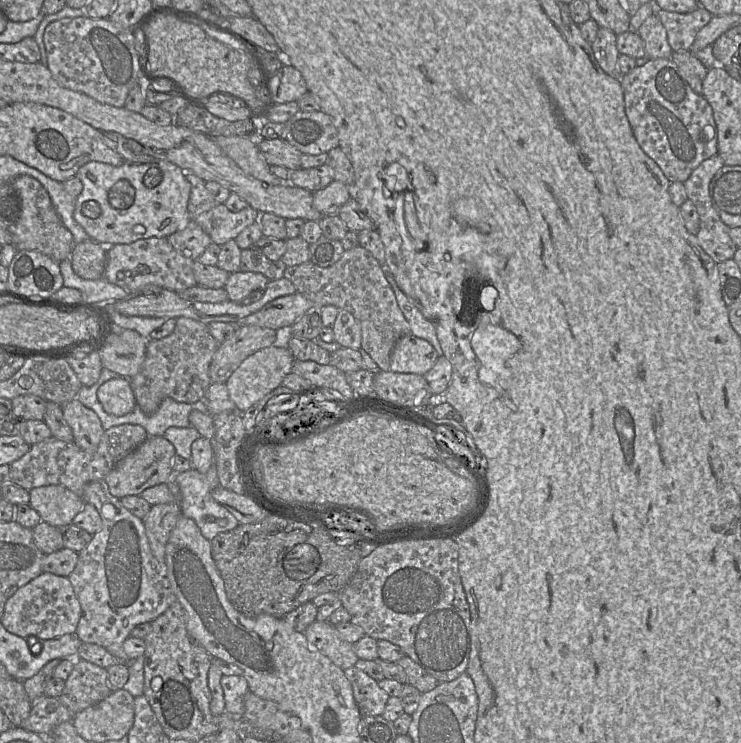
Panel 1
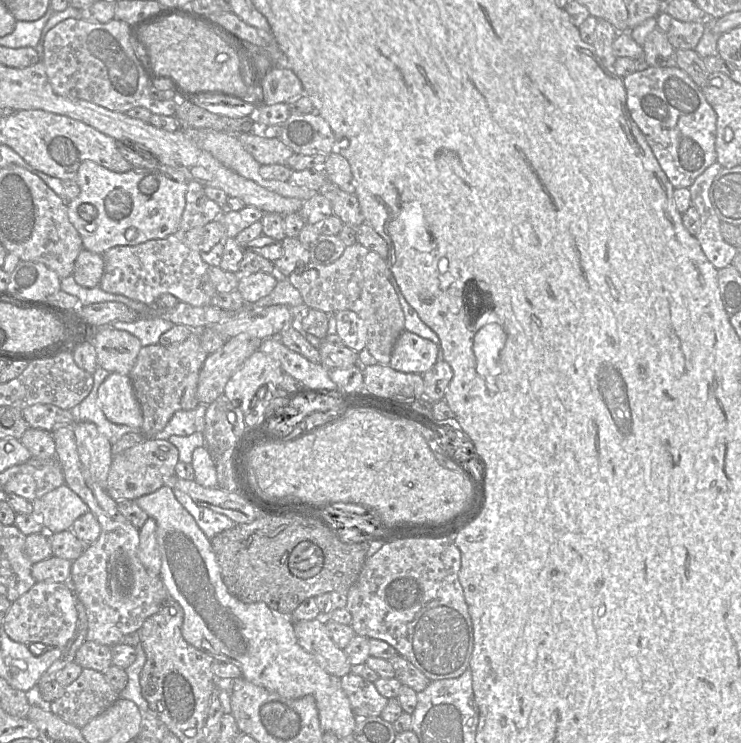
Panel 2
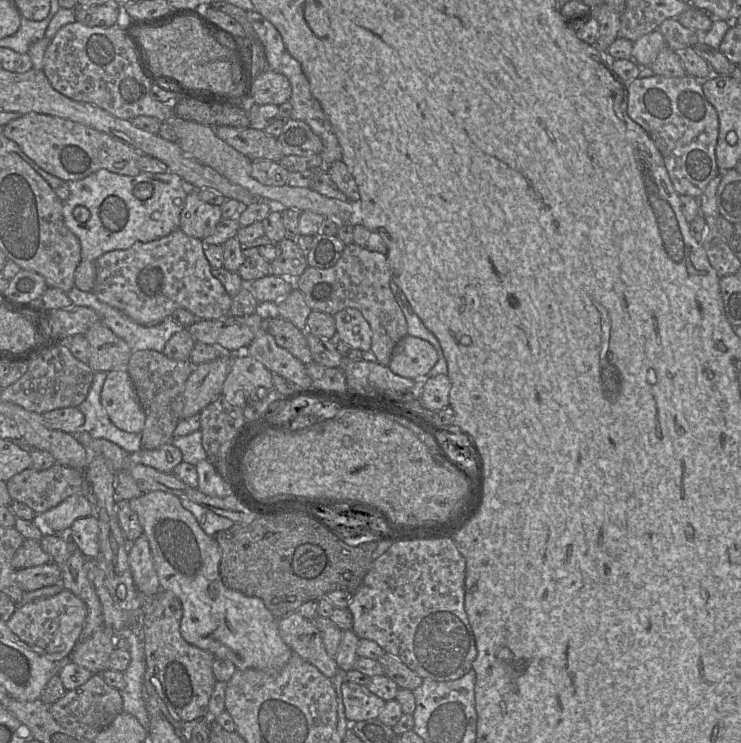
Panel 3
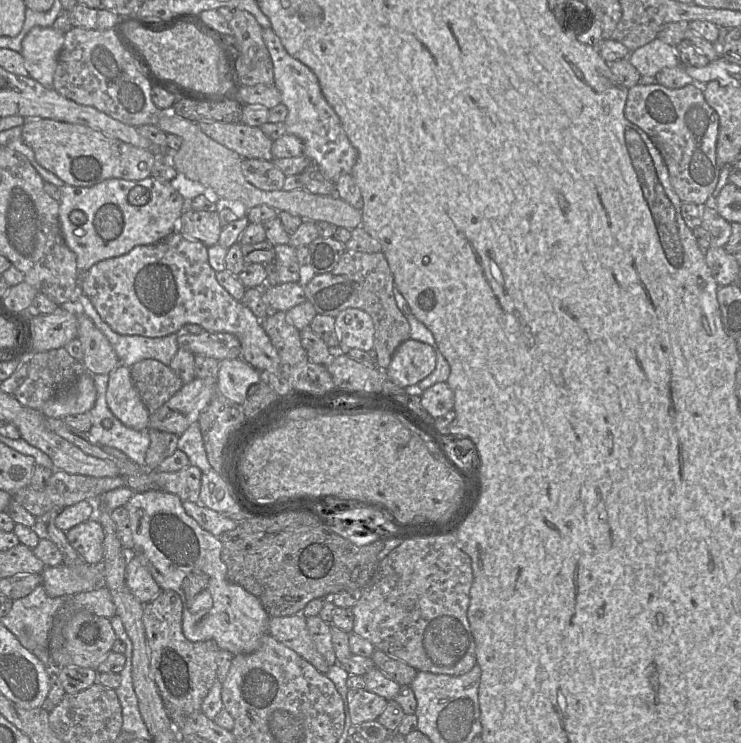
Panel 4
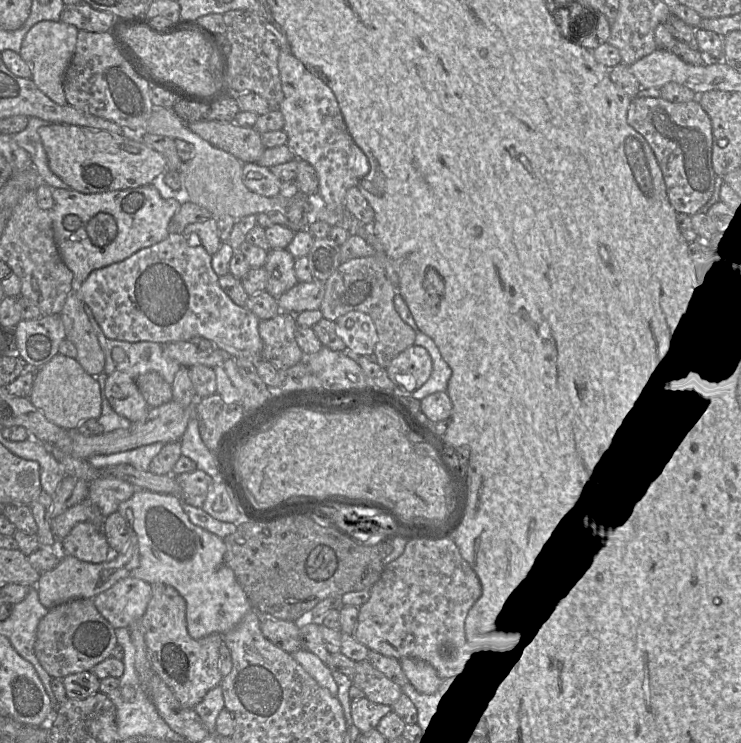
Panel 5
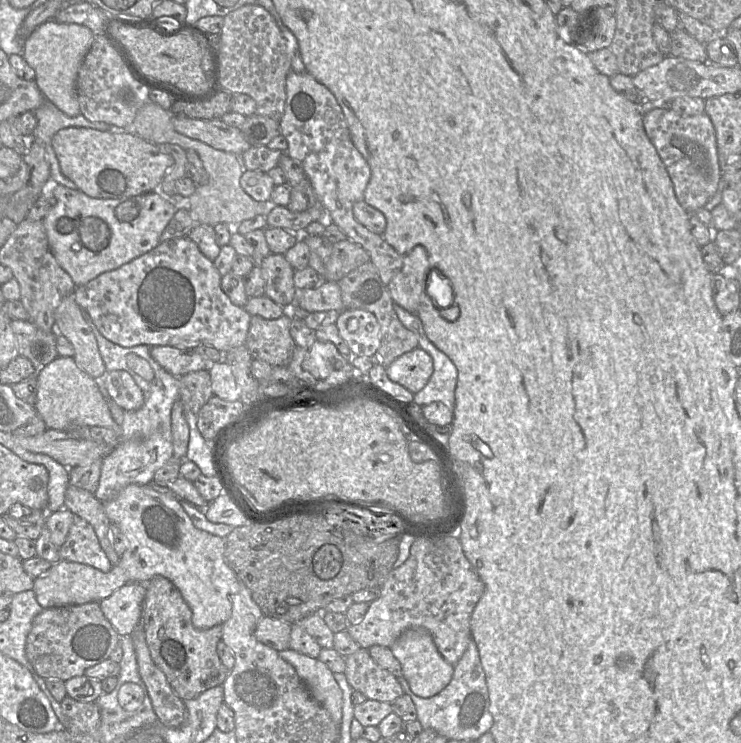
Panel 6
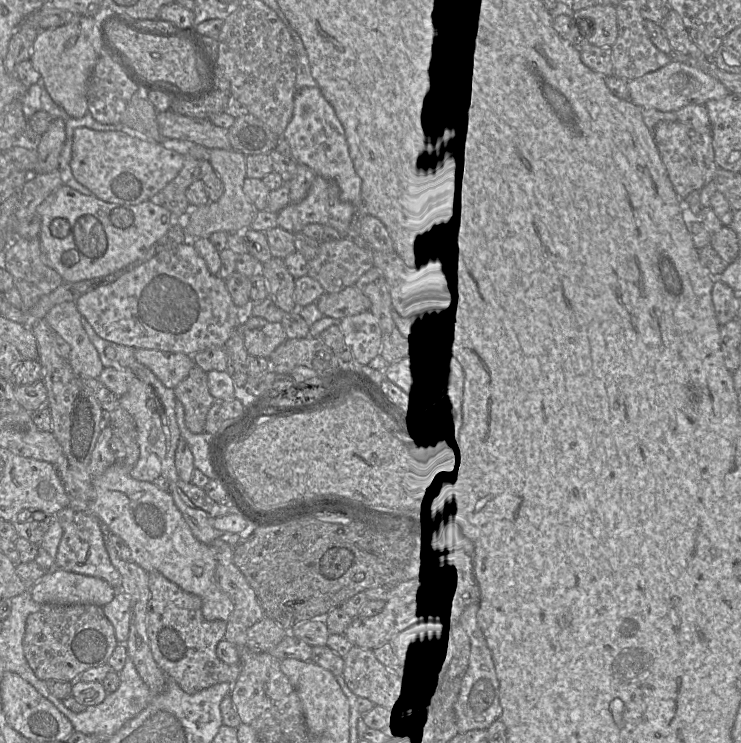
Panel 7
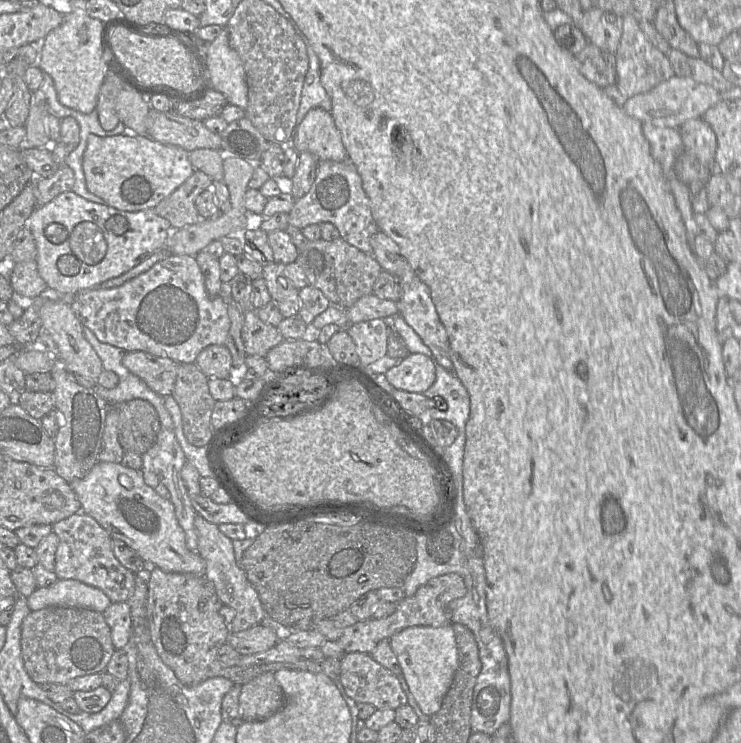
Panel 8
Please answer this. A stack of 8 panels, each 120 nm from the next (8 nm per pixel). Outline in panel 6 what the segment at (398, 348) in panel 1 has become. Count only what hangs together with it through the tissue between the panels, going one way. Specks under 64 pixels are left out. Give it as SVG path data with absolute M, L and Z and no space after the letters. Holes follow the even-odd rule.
M420 347L403 354L386 367L388 378L413 394L426 386L433 371L432 357Z

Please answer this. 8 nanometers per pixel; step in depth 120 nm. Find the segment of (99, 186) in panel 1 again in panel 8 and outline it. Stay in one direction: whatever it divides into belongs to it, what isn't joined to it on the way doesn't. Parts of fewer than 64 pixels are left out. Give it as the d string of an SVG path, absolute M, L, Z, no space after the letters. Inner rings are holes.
M73 191L63 192L47 204L37 207L27 219L27 227L35 239L39 275L49 291L62 295L64 299L59 300L68 302L76 294L116 278L139 265L153 253L163 249L172 233L169 221L157 215L154 209L122 211L107 204L88 201Z

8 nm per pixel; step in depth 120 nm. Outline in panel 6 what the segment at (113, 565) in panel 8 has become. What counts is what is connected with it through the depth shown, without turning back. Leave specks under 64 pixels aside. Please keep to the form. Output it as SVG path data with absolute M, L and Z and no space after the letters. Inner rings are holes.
M78 516L59 548L59 556L62 560L89 565L102 572L109 572L113 567L101 548L93 527Z

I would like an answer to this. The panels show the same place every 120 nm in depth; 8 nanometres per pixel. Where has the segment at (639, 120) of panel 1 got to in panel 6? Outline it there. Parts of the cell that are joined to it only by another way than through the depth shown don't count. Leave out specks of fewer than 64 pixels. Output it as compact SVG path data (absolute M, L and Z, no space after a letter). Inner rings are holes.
M670 107L654 108L643 115L643 126L669 174L680 205L689 213L704 207L714 196L723 174L718 161L715 128L709 116L706 113L683 116Z

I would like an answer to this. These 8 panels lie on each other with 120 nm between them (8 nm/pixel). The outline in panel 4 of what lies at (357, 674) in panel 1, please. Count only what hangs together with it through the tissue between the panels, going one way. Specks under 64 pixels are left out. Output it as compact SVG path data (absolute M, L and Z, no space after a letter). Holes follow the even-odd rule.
M349 689L347 701L351 722L354 726L377 720L388 701L366 689Z

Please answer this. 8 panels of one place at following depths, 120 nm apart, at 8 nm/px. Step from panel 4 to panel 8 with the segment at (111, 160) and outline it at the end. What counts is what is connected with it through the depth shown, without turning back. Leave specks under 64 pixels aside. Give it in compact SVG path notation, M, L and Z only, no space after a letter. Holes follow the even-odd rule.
M128 128L122 135L100 137L90 134L83 155L83 172L87 189L122 211L154 209L172 194L195 171L186 150L140 136Z

